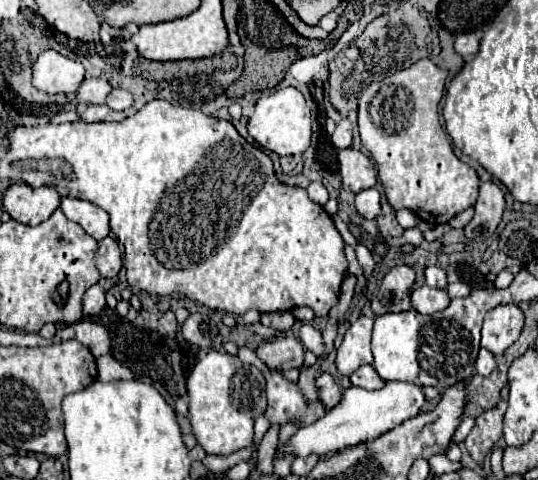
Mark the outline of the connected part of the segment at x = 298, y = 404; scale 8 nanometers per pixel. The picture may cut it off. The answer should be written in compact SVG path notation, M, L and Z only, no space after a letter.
M271 373L267 377L267 419L271 423L283 425L285 421L297 421L299 425L307 425L307 421L316 421L327 409L317 400L307 404L299 393L297 385L283 379L279 373Z

